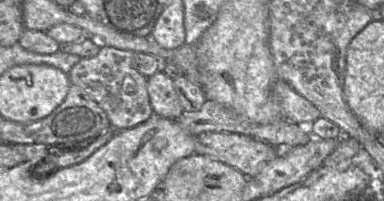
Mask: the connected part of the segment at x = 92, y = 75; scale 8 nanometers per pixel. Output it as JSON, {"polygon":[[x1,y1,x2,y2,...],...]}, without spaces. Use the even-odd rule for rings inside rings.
{"polygon":[[103,45,95,57,81,59,68,74,71,84,81,88,105,111,111,127,116,131,138,126,153,115,148,78,133,68,134,54]]}

